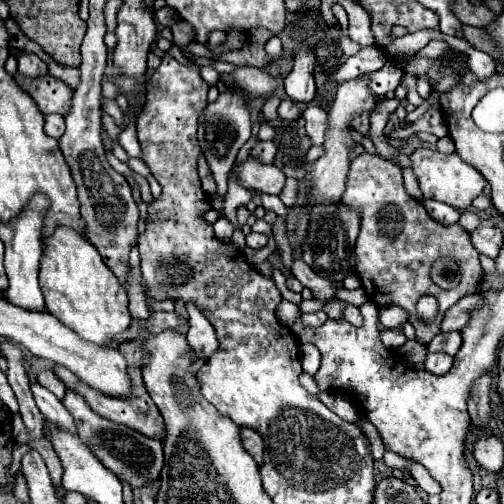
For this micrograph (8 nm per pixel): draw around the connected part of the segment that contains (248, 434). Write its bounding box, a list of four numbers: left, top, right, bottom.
[240,428,264,464]

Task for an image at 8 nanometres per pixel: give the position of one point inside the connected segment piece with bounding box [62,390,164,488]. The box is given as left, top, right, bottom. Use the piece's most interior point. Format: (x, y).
(138, 459)

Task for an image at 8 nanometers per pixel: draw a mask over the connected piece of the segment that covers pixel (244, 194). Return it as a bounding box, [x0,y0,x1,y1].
[223,175,253,230]

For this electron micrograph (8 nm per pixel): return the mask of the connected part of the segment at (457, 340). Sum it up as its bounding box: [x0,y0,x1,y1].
[428,332,462,356]

